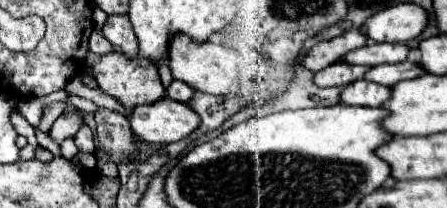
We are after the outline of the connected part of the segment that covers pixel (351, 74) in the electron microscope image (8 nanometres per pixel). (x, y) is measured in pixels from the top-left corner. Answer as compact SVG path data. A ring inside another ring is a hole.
M336 62L320 72L316 72L316 86L320 88L328 88L328 86L348 86L350 82L360 80L366 70L370 70L370 66L354 66L354 64L346 64L346 62Z

